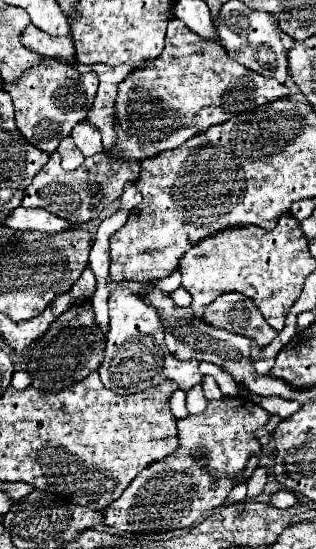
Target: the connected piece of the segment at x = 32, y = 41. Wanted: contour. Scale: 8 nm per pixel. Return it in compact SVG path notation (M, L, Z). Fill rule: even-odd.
M29 25L21 33L21 43L29 51L39 53L41 57L51 57L51 59L59 59L67 65L75 65L75 47L73 47L73 39L69 35L67 37L51 37L47 33L39 31L37 27Z

